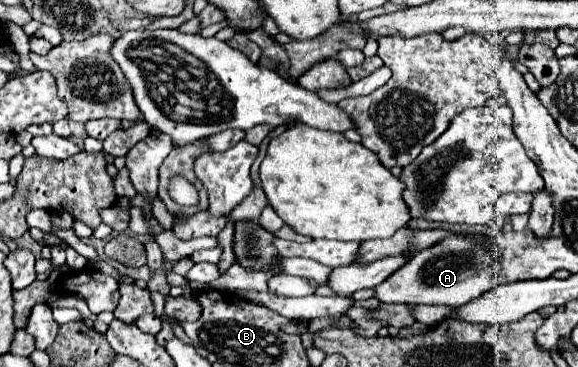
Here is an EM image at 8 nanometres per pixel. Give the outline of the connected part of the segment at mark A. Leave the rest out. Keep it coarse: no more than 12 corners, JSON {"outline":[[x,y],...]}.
{"outline":[[455,237],[375,287],[383,303],[461,307],[497,285],[493,253]]}

